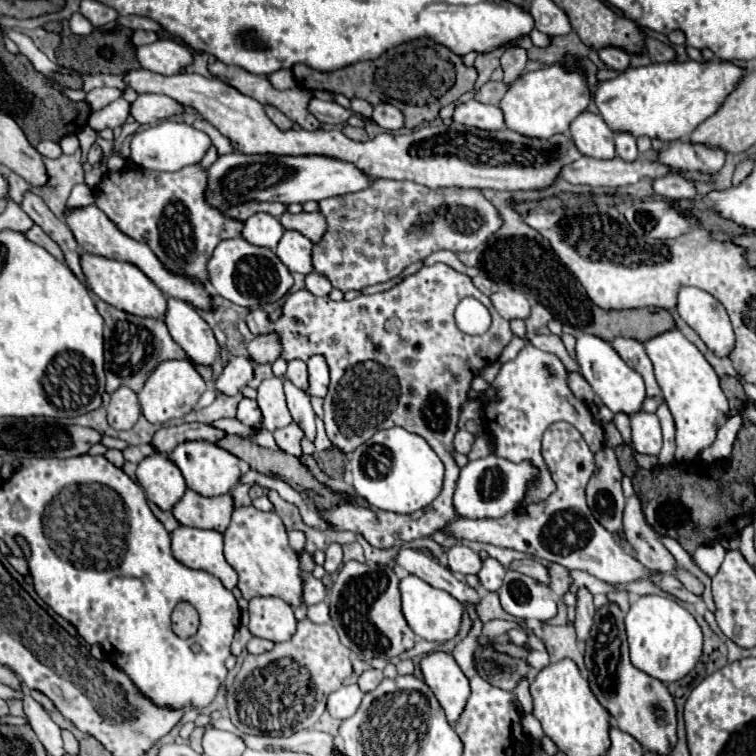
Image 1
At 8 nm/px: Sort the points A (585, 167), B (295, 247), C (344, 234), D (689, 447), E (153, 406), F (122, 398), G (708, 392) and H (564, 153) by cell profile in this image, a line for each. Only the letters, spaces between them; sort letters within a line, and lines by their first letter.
A
B
C
D G
E
F
H

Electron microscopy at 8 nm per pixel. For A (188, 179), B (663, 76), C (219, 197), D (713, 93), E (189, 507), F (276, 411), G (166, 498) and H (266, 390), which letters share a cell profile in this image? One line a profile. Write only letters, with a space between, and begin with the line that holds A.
A
B D
C
E
F H
G

